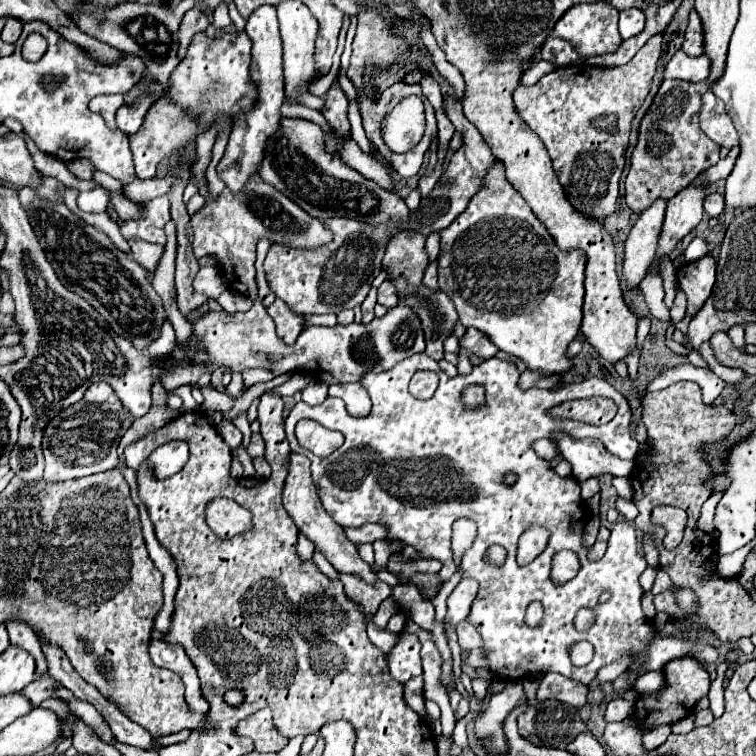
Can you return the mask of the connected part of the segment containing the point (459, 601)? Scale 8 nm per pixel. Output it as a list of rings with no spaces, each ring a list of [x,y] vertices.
[[[464,577],[458,587],[452,591],[452,595],[448,597],[448,615],[446,615],[446,621],[450,623],[458,623],[460,619],[464,619],[468,613],[470,613],[470,605],[478,593],[478,581],[476,579],[470,579],[470,577]]]

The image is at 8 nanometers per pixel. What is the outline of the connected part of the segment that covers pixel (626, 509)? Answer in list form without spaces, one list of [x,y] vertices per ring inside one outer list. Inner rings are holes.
[[[621,497],[616,500],[616,509],[627,521],[633,521],[638,515],[638,509],[634,502]]]

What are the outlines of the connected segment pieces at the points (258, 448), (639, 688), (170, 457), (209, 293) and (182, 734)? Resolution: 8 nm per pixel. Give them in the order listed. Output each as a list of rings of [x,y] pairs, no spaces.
[[[252,433],[252,439],[250,439],[250,445],[246,447],[246,451],[251,458],[264,456],[265,442],[260,433]]]
[[[648,671],[640,675],[634,683],[636,693],[656,693],[664,687],[664,675],[660,671]]]
[[[170,441],[166,445],[160,445],[150,455],[154,473],[160,479],[178,473],[186,461],[188,461],[188,443],[184,443],[184,441]]]
[[[212,265],[200,267],[200,271],[194,277],[192,287],[194,287],[194,291],[204,293],[210,299],[218,299],[218,295],[228,289],[228,285],[226,285],[220,269],[218,267],[212,267]]]
[[[184,729],[178,733],[167,735],[167,736],[160,736],[157,738],[157,742],[161,747],[166,747],[172,744],[180,743],[188,739],[190,735],[190,731]]]

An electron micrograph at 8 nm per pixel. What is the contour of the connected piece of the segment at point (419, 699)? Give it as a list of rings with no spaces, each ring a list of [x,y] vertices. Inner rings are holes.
[[[414,677],[408,683],[404,683],[404,699],[406,699],[406,703],[420,717],[426,717],[426,707],[424,707],[424,679],[422,677]]]

